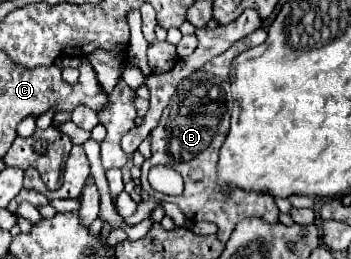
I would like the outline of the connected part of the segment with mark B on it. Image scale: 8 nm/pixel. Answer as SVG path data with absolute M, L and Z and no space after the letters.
M260 28L260 30L252 32L252 34L248 34L246 38L238 40L236 44L232 44L226 52L222 52L222 54L216 56L216 58L212 58L212 60L206 62L200 70L196 70L190 78L186 78L186 80L182 80L182 82L178 84L176 94L174 94L174 98L170 98L170 104L166 106L160 124L158 124L158 126L152 130L152 134L150 134L150 136L152 136L152 158L142 164L142 190L146 190L146 192L152 192L152 190L154 190L150 188L150 184L148 184L148 170L150 170L152 166L164 164L164 166L170 166L170 168L174 168L176 172L182 174L184 190L180 196L170 196L170 198L176 198L176 200L171 203L176 203L179 208L182 204L182 212L183 208L186 208L186 216L188 216L190 220L196 222L214 222L214 224L218 226L218 238L220 238L222 242L226 242L226 240L230 238L230 234L234 232L236 224L242 222L242 220L246 220L246 218L260 218L260 220L266 220L266 222L270 222L270 224L280 224L280 220L278 220L280 210L278 210L274 198L270 198L268 194L254 194L254 192L252 192L252 194L250 194L250 192L246 194L246 192L240 192L240 190L222 190L222 188L218 186L218 182L216 182L218 150L220 150L220 146L222 146L222 142L224 142L224 138L226 138L226 134L228 134L230 112L232 112L232 104L234 104L234 98L232 98L232 94L230 94L230 80L228 80L228 78L230 78L230 64L232 64L232 60L234 60L236 54L240 54L240 52L244 52L244 50L248 50L248 48L254 48L254 46L262 44L264 40L266 40L266 32Z

